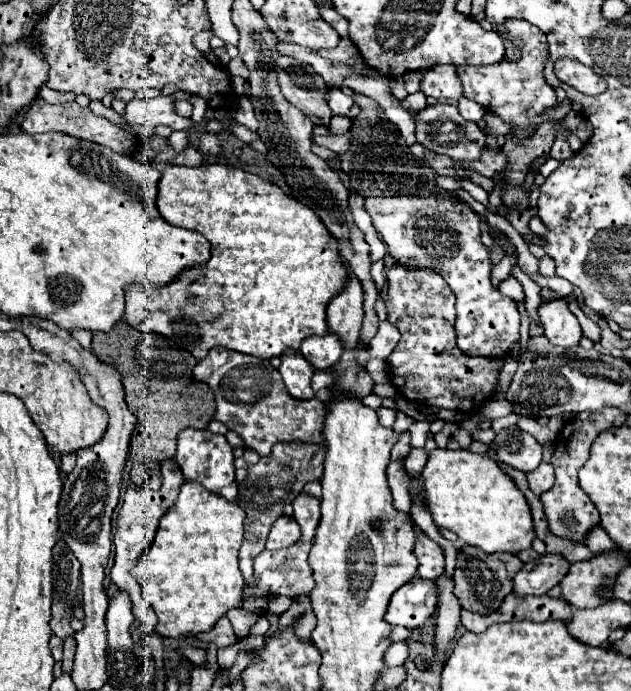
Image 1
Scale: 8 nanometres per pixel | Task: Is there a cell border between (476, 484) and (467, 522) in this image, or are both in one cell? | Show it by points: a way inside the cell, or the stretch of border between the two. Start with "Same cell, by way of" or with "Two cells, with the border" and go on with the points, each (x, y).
Same cell, by way of (468, 501)

